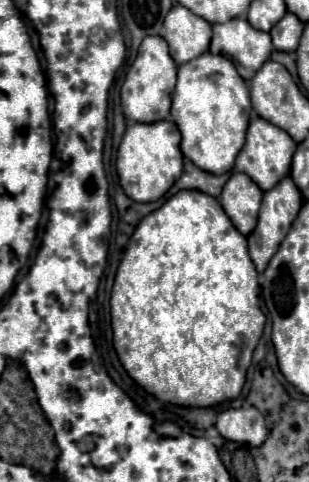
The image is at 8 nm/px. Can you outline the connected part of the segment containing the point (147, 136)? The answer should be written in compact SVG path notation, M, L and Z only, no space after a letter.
M154 122L154 124L130 124L118 148L116 170L124 194L134 202L156 202L160 200L172 184L182 174L182 152L180 152L180 132L174 122Z

